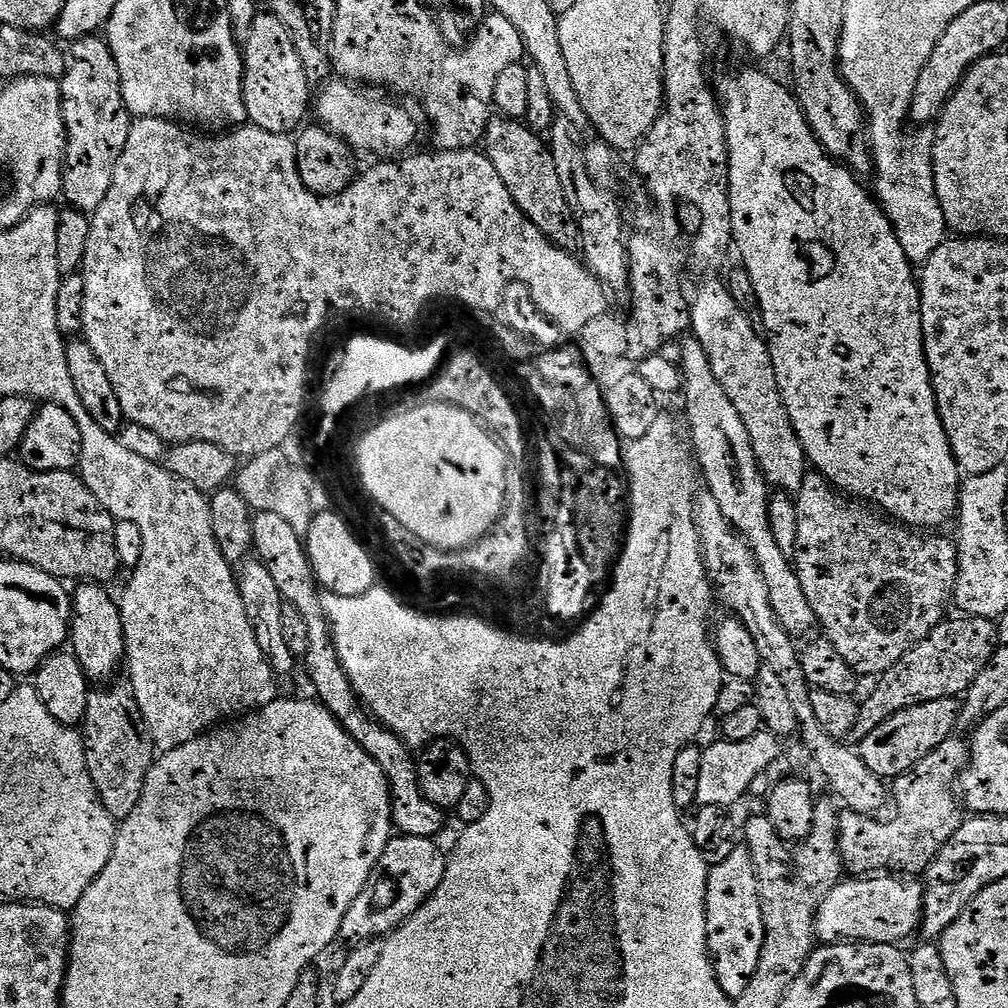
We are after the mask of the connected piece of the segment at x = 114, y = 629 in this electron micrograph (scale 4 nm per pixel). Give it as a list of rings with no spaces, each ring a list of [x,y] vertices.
[[[84,582],[77,592],[71,593],[72,626],[70,629],[70,651],[78,658],[82,670],[88,675],[89,681],[108,682],[113,679],[116,671],[121,671],[125,663],[124,627],[119,603],[107,592],[100,582]]]

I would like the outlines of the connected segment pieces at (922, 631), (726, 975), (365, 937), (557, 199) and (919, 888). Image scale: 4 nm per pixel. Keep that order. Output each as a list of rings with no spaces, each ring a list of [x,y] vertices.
[[[812,470],[804,477],[800,491],[795,493],[796,509],[798,510],[798,542],[796,543],[796,554],[794,567],[798,574],[798,582],[802,582],[802,590],[810,602],[810,606],[819,627],[824,627],[826,639],[835,646],[838,654],[850,662],[850,666],[858,676],[873,676],[873,678],[884,675],[907,654],[914,645],[922,642],[937,628],[945,619],[944,607],[949,606],[953,599],[956,588],[956,576],[959,574],[959,562],[957,560],[957,545],[947,540],[944,534],[929,534],[924,530],[910,528],[906,524],[893,522],[885,518],[875,507],[864,502],[853,502],[845,493],[835,489],[819,472]]]
[[[737,846],[734,854],[709,867],[704,909],[712,969],[716,971],[718,986],[722,986],[728,999],[734,1002],[746,994],[746,986],[750,986],[750,978],[754,978],[758,970],[764,945],[758,874],[754,868],[754,858],[746,846]]]
[[[393,835],[392,839],[388,841],[386,850],[382,850],[382,858],[378,858],[362,894],[358,894],[358,898],[354,898],[350,910],[346,910],[346,918],[342,918],[339,934],[341,941],[345,940],[348,946],[355,946],[365,944],[368,940],[387,938],[397,928],[401,928],[425,904],[434,894],[434,890],[438,890],[448,865],[446,852],[443,852],[436,843],[437,841],[430,836]]]
[[[496,114],[487,124],[482,144],[485,155],[498,171],[515,204],[534,222],[534,226],[538,226],[539,232],[557,247],[575,249],[579,245],[579,228],[566,202],[551,147],[545,139],[523,121]]]
[[[873,874],[867,878],[844,878],[830,890],[816,915],[816,939],[826,944],[903,945],[907,936],[917,935],[924,918],[924,889],[920,882],[903,884],[896,874]]]

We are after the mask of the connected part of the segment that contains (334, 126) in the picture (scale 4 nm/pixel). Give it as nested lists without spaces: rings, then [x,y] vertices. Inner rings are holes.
[[[325,83],[319,89],[320,97],[317,95],[314,100],[314,116],[316,112],[315,119],[323,127],[340,136],[357,153],[369,152],[376,156],[372,158],[396,158],[411,149],[408,147],[416,140],[416,120],[402,105],[395,104],[391,95],[376,86],[336,83],[340,84]]]

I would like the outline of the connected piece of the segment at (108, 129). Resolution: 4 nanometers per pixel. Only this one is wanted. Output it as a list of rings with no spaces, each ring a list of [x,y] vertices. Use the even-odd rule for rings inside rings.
[[[100,34],[84,36],[80,40],[71,41],[70,48],[72,48],[72,61],[67,61],[64,77],[59,80],[62,118],[68,135],[68,145],[64,151],[62,196],[63,199],[68,199],[67,203],[71,207],[91,214],[98,210],[98,206],[102,206],[114,182],[114,166],[118,166],[118,158],[122,158],[126,138],[132,129],[133,117],[124,101],[118,62],[114,62],[112,47],[109,46],[107,39]]]

